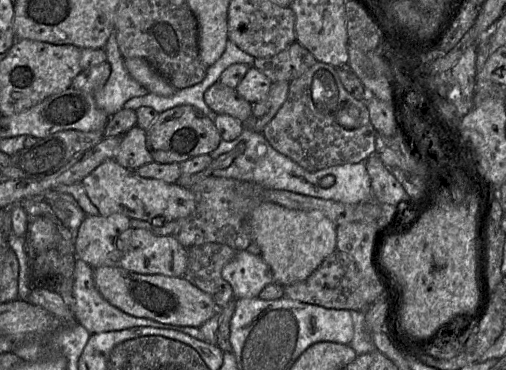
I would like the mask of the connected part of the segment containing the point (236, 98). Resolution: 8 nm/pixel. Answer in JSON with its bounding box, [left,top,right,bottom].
[204,82,252,122]

